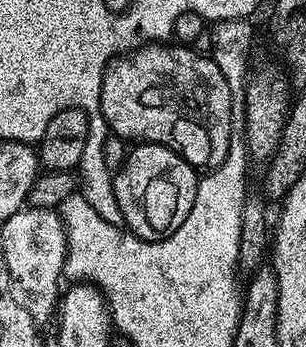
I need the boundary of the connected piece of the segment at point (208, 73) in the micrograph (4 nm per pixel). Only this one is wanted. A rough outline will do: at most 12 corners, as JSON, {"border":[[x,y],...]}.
{"border":[[149,43],[106,67],[113,138],[226,159],[230,86],[207,52]]}

